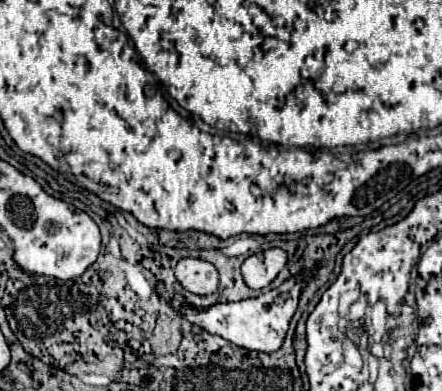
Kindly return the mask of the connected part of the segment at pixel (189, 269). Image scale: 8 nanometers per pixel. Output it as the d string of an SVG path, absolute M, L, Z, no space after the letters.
M184 258L176 266L176 280L192 294L208 296L218 290L218 270L204 260Z

